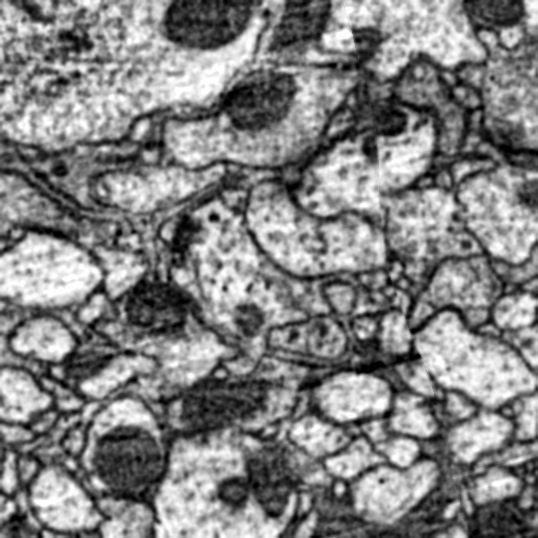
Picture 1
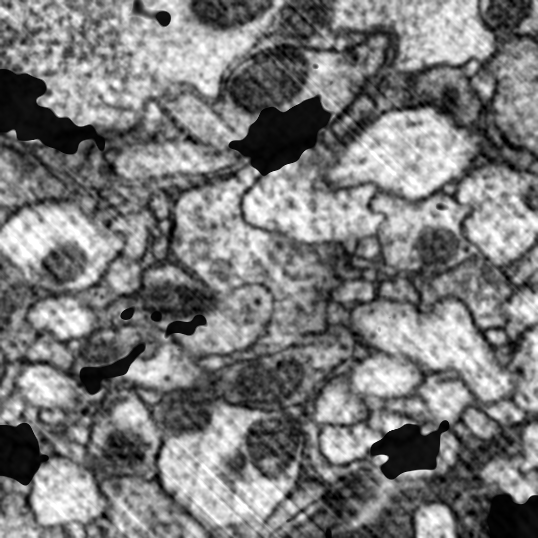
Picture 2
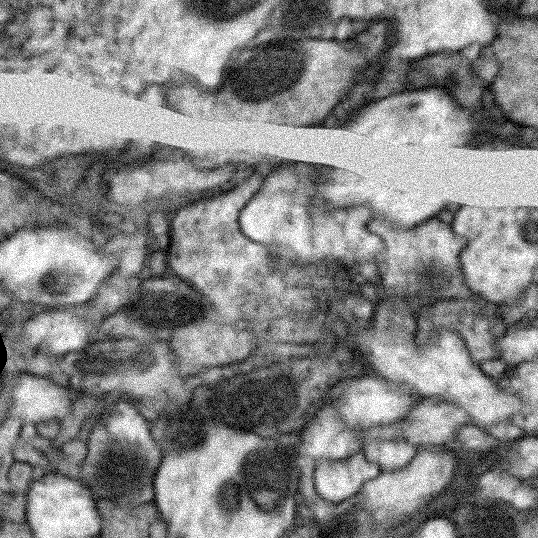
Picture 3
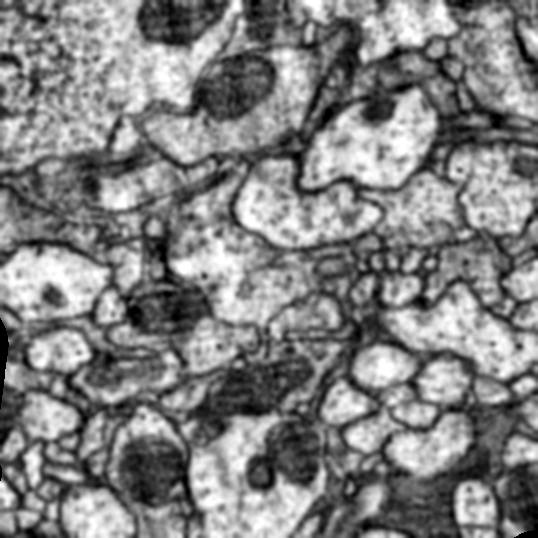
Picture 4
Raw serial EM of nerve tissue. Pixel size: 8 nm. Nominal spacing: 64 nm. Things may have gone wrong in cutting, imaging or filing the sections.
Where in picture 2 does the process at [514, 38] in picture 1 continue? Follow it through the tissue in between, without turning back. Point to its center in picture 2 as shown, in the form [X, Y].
[520, 1]

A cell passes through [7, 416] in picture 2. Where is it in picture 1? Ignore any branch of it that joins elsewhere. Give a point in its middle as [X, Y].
[9, 479]

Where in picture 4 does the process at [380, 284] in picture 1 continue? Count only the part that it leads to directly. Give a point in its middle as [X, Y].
[364, 247]

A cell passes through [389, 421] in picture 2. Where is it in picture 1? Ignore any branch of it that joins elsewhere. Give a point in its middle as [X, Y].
[403, 452]

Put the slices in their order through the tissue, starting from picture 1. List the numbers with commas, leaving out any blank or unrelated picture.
1, 4, 3, 2

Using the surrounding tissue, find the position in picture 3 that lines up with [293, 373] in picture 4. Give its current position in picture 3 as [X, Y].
[277, 393]

